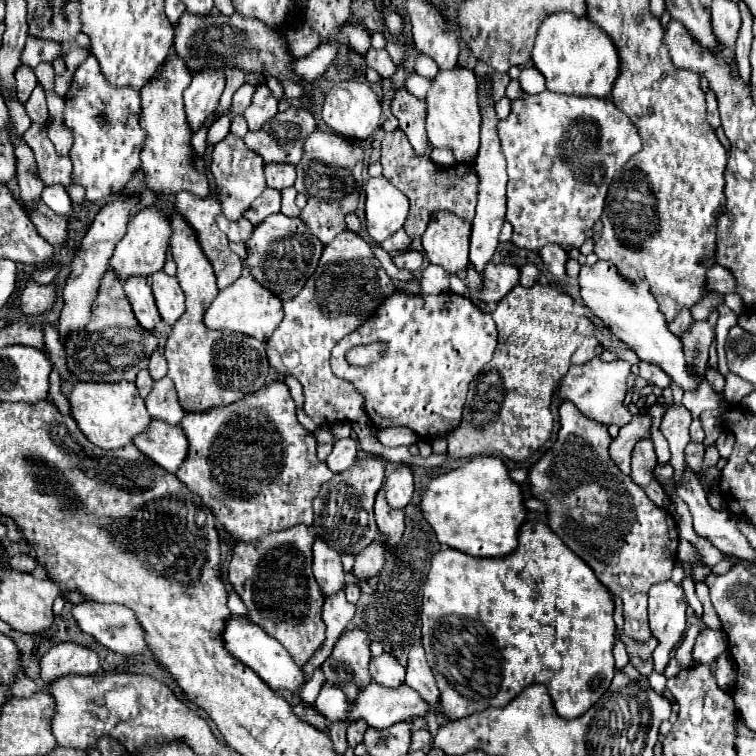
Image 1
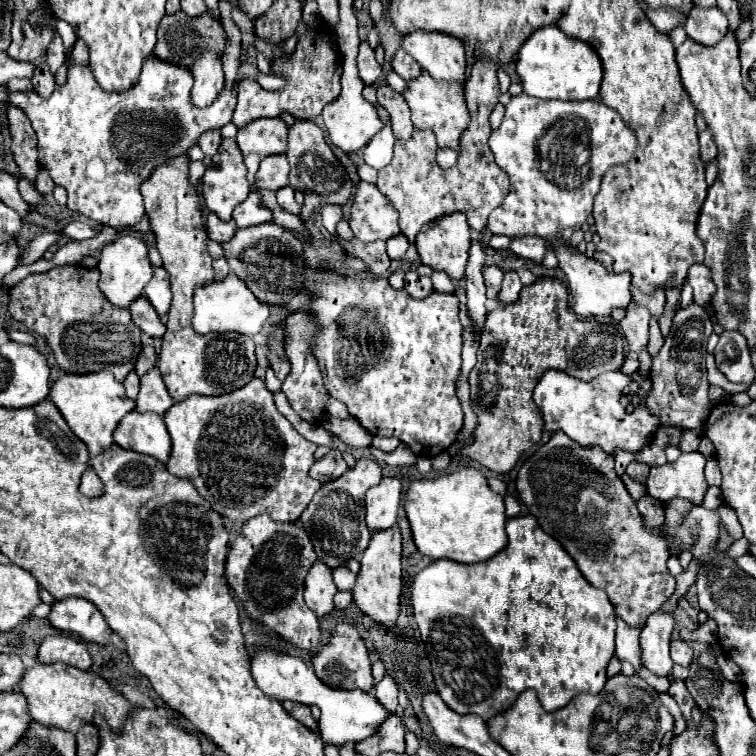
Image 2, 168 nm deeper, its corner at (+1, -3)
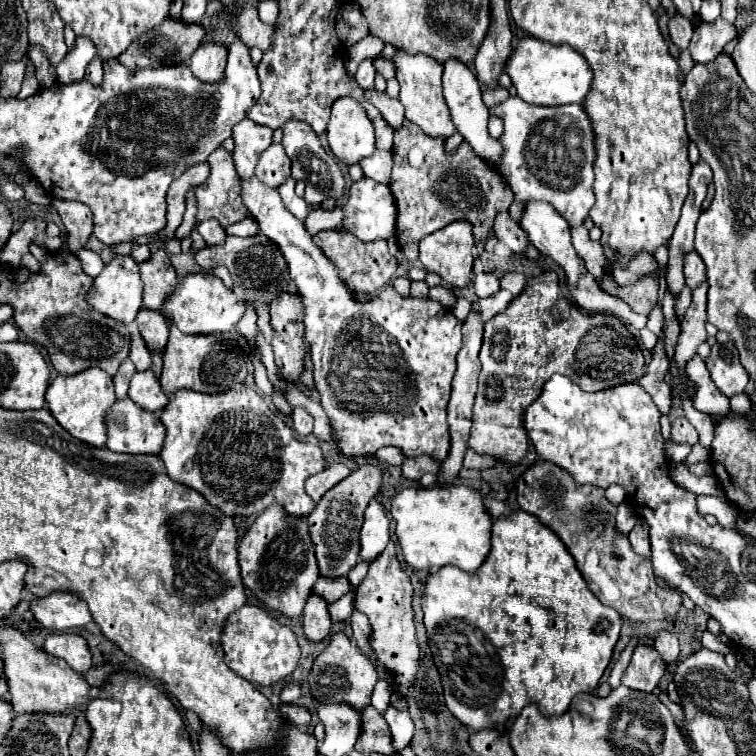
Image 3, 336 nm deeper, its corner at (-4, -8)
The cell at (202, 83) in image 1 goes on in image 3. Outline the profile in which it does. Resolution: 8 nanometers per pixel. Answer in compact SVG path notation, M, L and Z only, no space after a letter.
M203 43L191 57L191 71L205 83L215 83L223 77L227 63L227 47L221 43Z

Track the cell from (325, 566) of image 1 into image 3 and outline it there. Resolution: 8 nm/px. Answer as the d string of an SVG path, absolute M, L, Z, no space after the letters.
M309 595L305 609L303 609L303 635L305 639L313 641L313 643L321 643L329 631L331 631L331 619L329 619L329 611L327 611L327 603L317 597L317 595Z

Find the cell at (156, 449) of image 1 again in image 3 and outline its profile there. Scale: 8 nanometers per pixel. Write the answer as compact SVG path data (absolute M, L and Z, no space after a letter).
M117 399L109 413L105 447L115 453L157 455L165 439L165 427L151 411L141 409L131 399Z

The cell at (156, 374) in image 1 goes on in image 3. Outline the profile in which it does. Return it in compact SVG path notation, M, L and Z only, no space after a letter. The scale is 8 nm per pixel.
M135 331L131 335L131 353L129 353L129 359L135 363L137 371L145 371L151 367L151 351L147 349L143 337Z

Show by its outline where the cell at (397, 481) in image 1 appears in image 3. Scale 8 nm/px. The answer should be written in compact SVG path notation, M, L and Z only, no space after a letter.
M373 499L365 509L365 521L359 531L359 543L359 555L367 563L371 563L389 543L389 519L377 499Z

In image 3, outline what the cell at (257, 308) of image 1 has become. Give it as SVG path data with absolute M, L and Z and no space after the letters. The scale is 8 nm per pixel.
M201 271L187 275L179 285L173 287L173 293L167 297L161 313L167 315L181 333L207 335L213 331L231 331L231 327L235 327L235 323L243 317L245 303L239 295L229 291L219 277Z

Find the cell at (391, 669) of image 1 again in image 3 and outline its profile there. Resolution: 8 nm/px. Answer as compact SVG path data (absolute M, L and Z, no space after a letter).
M389 707L385 711L385 721L389 725L391 731L391 741L393 741L393 749L401 751L411 743L413 737L413 721L409 717L407 711L397 711L395 707Z

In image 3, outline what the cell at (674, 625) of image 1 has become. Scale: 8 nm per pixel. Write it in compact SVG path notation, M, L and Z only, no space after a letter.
M637 645L635 653L631 657L631 663L627 665L627 669L621 677L621 685L629 687L633 691L651 693L659 685L659 679L663 679L665 669L667 669L667 665L655 649Z

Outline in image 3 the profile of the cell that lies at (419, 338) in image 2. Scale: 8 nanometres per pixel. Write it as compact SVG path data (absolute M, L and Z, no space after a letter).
M257 177L251 179L241 179L241 199L245 201L245 207L249 211L249 217L257 221L259 225L259 233L263 233L265 237L269 237L269 241L273 241L283 257L285 263L289 267L289 277L291 281L297 285L303 305L305 305L305 339L309 343L309 353L311 353L311 361L313 361L313 373L315 373L315 387L321 395L321 407L325 409L331 429L333 429L333 437L337 443L337 449L347 455L347 457L373 457L377 453L377 449L391 445L403 451L405 457L417 457L417 455L429 455L437 461L445 461L447 453L449 453L449 425L447 425L447 401L449 401L449 393L451 393L451 381L453 381L453 373L455 373L455 357L461 349L461 321L455 319L455 315L445 309L441 303L433 301L433 299L415 299L415 297L401 297L391 285L383 287L375 297L365 299L365 301L357 301L355 297L351 297L351 293L347 291L347 287L343 285L343 281L337 275L337 267L323 255L323 251L313 243L311 235L307 233L303 221L297 221L283 205L277 189L263 185L261 181L257 181Z

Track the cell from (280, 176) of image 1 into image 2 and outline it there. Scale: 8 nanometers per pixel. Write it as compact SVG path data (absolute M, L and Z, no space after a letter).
M284 154L266 156L260 162L254 186L258 190L272 190L272 192L276 192L276 190L280 190L280 188L284 188L288 184L288 174L290 174L290 164L288 164Z

